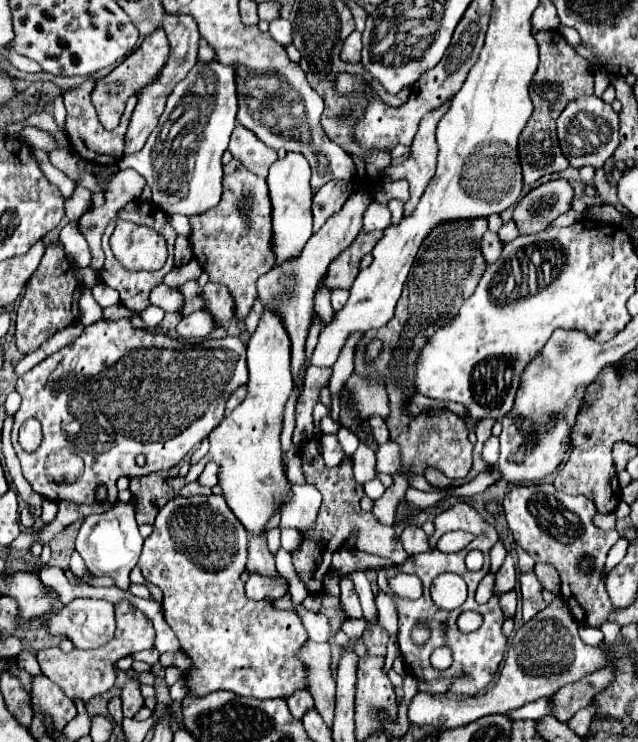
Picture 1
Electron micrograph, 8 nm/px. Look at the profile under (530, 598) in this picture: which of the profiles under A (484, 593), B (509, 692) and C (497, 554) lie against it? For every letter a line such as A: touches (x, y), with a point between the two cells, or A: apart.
A: apart
B: touches (536, 614)
C: apart

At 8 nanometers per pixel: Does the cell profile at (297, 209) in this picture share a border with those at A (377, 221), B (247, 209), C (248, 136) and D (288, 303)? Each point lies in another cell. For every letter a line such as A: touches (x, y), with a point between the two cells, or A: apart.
A: apart
B: touches (271, 220)
C: touches (269, 167)
D: touches (300, 250)

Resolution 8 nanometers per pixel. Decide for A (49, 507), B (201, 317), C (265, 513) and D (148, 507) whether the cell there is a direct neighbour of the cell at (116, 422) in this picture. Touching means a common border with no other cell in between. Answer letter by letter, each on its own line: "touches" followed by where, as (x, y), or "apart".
A: touches (50, 500)
B: touches (185, 341)
C: touches (246, 364)
D: touches (152, 472)

